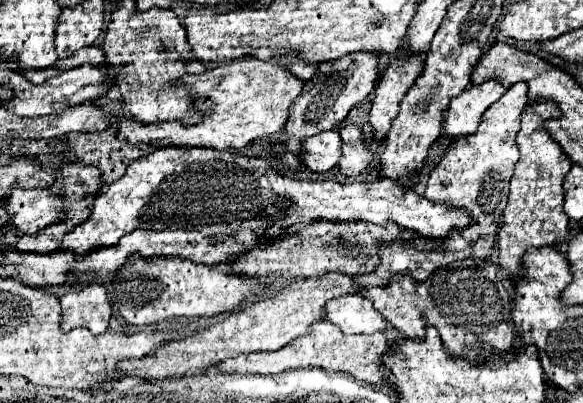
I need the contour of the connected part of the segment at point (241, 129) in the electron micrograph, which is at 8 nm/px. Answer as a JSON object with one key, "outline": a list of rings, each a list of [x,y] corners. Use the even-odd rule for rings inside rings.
{"outline":[[[244,57],[236,61],[218,63],[214,69],[208,69],[202,75],[184,75],[182,81],[188,83],[192,91],[196,91],[200,101],[198,105],[206,111],[212,111],[200,125],[182,127],[178,121],[168,121],[160,125],[140,125],[136,119],[128,117],[120,119],[118,137],[136,145],[158,145],[166,139],[176,147],[214,147],[234,151],[254,139],[280,133],[288,121],[288,109],[292,105],[292,99],[296,99],[304,89],[304,81],[290,73],[288,67],[280,65],[276,57],[268,61]]]}

